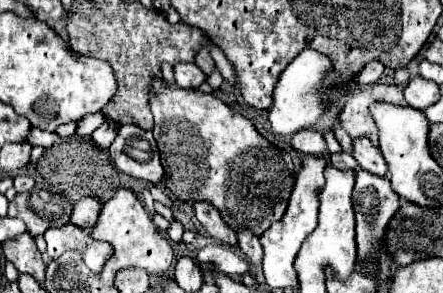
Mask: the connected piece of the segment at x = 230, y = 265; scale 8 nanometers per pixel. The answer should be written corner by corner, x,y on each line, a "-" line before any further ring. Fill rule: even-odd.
205,245
199,253
197,253
197,261
205,263
211,261
219,271
229,273
231,277
235,275
243,275
249,269
247,259
241,259
231,247
225,245

